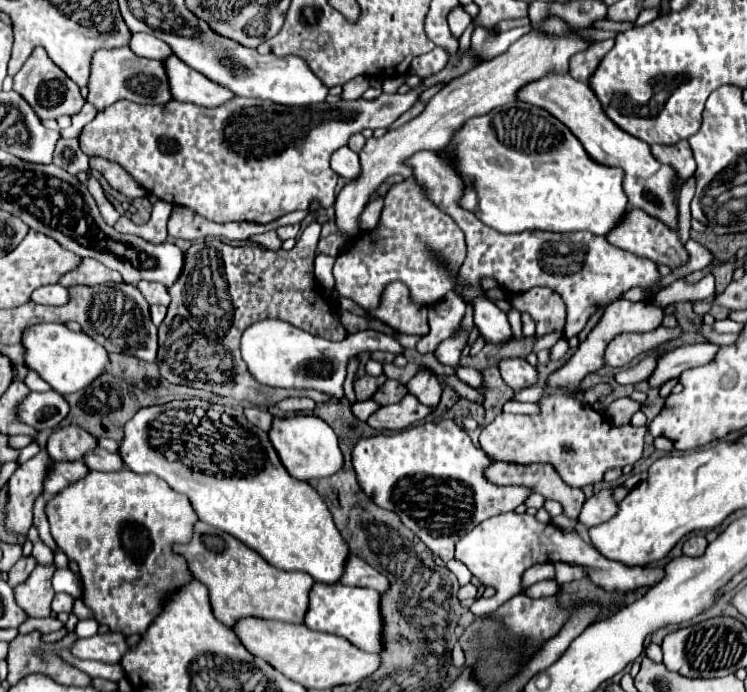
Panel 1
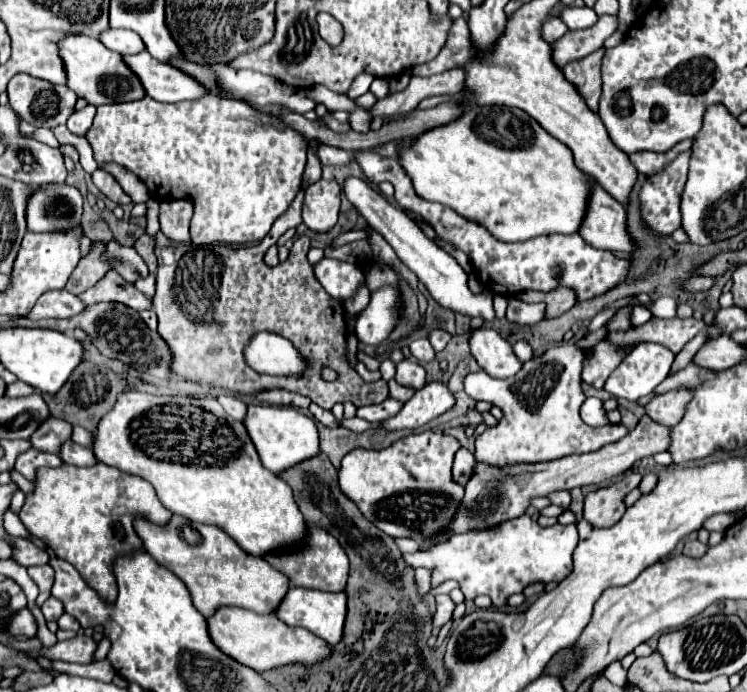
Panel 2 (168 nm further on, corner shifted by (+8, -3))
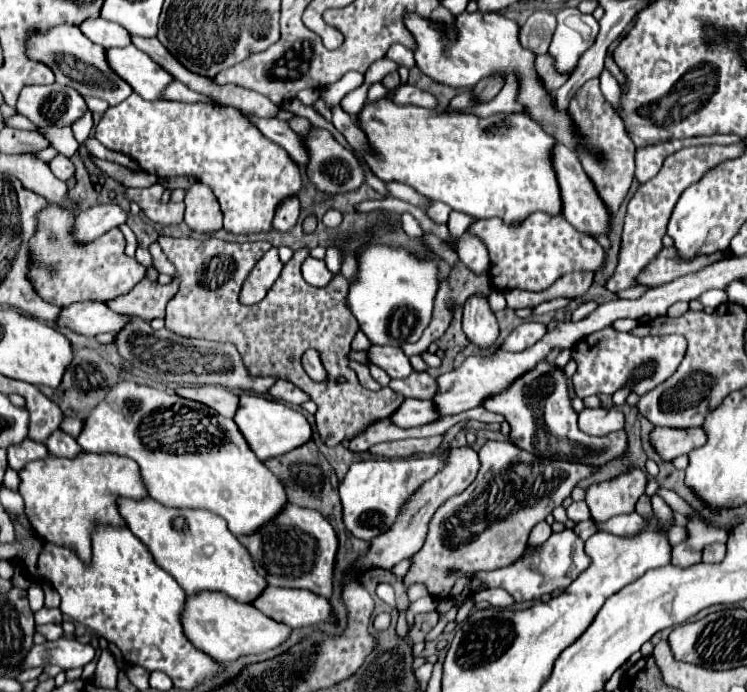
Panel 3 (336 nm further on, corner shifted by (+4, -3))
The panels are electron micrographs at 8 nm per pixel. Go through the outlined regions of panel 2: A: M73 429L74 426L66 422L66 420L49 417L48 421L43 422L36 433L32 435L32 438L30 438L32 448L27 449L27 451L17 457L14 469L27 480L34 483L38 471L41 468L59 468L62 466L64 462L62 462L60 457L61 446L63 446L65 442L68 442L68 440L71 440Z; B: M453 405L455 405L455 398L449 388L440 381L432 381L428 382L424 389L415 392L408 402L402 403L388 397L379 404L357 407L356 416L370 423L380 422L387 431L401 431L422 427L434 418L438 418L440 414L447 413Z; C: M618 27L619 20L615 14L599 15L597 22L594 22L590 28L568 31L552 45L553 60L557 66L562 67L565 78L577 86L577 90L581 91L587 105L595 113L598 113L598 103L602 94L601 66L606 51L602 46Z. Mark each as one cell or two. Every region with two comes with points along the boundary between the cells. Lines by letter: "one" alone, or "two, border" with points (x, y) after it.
A: two, border (32, 448), (35, 447), (40, 451), (57, 453), (59, 455)
B: two, border (403, 403), (394, 414), (380, 422)
C: two, border (601, 47), (580, 58), (568, 61), (562, 67)

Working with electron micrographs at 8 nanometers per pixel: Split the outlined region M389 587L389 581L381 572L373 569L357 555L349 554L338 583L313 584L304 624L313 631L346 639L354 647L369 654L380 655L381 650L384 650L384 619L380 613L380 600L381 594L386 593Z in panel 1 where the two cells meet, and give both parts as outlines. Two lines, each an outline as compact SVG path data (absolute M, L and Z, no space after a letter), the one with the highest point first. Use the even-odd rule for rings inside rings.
M349 554L343 575L339 579L338 584L345 586L355 586L361 588L371 588L380 594L386 593L389 590L390 584L381 572L373 569L363 559L357 555Z
M315 582L309 595L304 624L313 631L337 635L369 654L384 650L384 619L380 613L381 594L371 588Z

